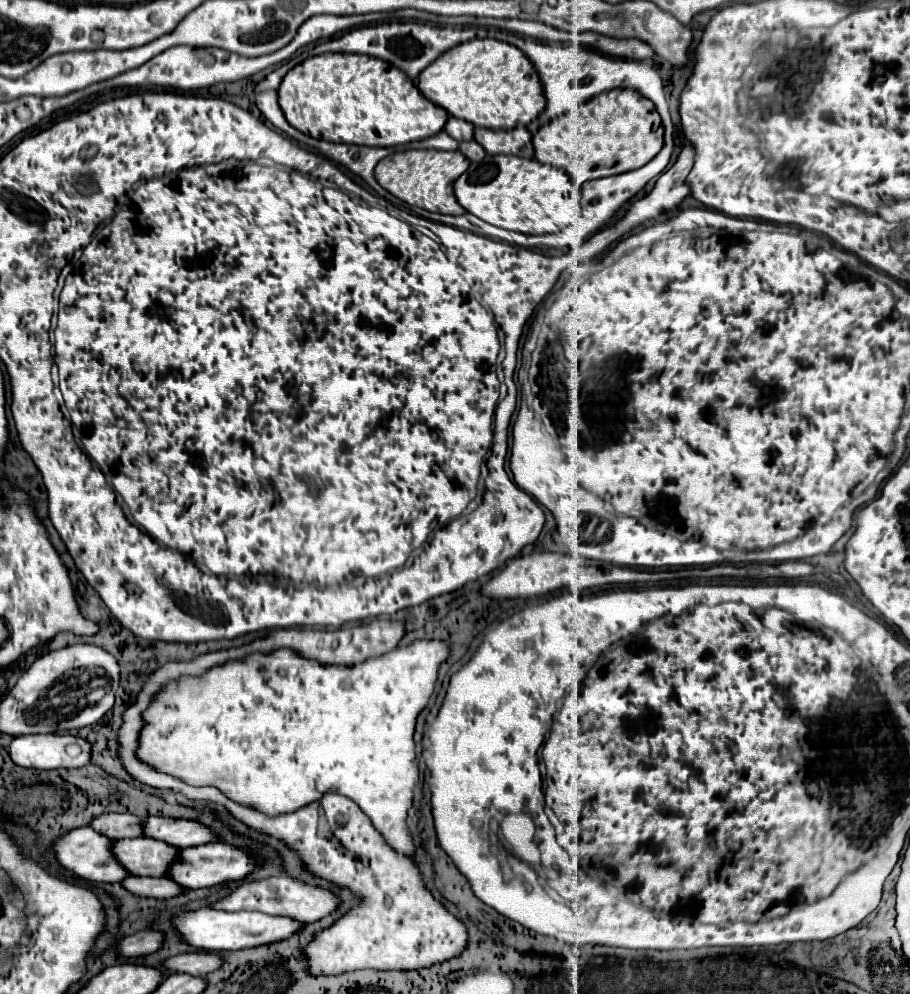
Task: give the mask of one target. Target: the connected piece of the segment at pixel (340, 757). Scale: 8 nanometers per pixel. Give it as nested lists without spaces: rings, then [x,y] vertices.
[[[417,640],[411,646],[405,648],[395,648],[379,658],[371,658],[367,662],[361,662],[357,666],[351,668],[337,668],[337,666],[321,666],[317,662],[305,660],[301,656],[297,656],[293,650],[283,648],[281,652],[273,652],[269,656],[265,654],[253,654],[247,656],[239,662],[229,662],[221,668],[211,668],[205,676],[201,678],[183,678],[177,684],[169,684],[161,696],[157,694],[155,700],[151,702],[151,706],[145,712],[145,728],[139,736],[139,758],[149,762],[155,770],[159,772],[167,772],[171,776],[177,776],[181,780],[185,780],[187,784],[193,786],[205,786],[205,784],[213,784],[219,790],[223,790],[229,798],[253,806],[265,814],[281,814],[281,812],[293,812],[299,810],[301,806],[320,800],[321,793],[317,790],[315,782],[317,778],[323,778],[325,782],[337,782],[337,792],[351,798],[359,808],[371,818],[371,822],[375,824],[375,828],[383,834],[385,840],[389,840],[387,844],[391,848],[395,848],[397,852],[403,854],[413,854],[415,852],[415,844],[405,828],[405,818],[407,818],[407,810],[411,806],[413,800],[413,788],[417,784],[417,764],[413,762],[415,758],[415,746],[413,746],[413,730],[415,730],[415,720],[417,714],[425,708],[431,692],[433,692],[433,684],[437,678],[437,668],[439,664],[449,656],[449,646],[445,642],[437,642],[437,640]]]

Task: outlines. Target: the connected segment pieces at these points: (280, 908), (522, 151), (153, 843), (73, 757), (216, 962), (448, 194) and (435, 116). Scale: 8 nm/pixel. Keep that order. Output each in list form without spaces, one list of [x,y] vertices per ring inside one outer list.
[[[279,876],[279,878],[265,878],[265,880],[255,880],[255,882],[243,884],[231,896],[219,900],[213,908],[229,910],[229,912],[233,912],[233,910],[257,910],[257,912],[265,912],[265,914],[273,914],[273,916],[291,916],[295,920],[317,922],[317,920],[329,916],[331,912],[335,912],[339,908],[339,904],[341,904],[341,900],[327,888],[303,882],[299,878]]]
[[[475,128],[475,140],[485,148],[489,156],[513,154],[513,156],[533,158],[533,144],[527,128],[513,128],[513,130]]]
[[[141,836],[117,840],[113,844],[113,852],[133,876],[167,876],[169,864],[177,860],[177,852],[181,850],[171,844],[163,844],[161,840]]]
[[[71,734],[17,736],[7,750],[13,762],[23,768],[83,768],[91,762],[89,742]]]
[[[189,952],[169,958],[165,962],[165,968],[185,972],[191,976],[207,976],[209,972],[215,972],[221,966],[221,962],[221,956],[215,952]]]
[[[405,150],[405,152],[395,152],[381,160],[375,168],[375,178],[377,182],[403,200],[409,206],[417,206],[429,212],[439,212],[439,214],[453,214],[461,216],[465,214],[463,206],[455,200],[453,194],[453,182],[469,168],[469,160],[461,156],[459,150],[455,152],[443,152],[443,150]]]
[[[321,54],[289,70],[279,86],[279,106],[291,126],[307,136],[357,146],[401,146],[439,134],[449,114],[427,100],[415,82],[389,62],[363,54]]]

